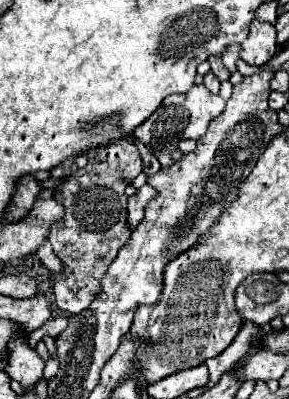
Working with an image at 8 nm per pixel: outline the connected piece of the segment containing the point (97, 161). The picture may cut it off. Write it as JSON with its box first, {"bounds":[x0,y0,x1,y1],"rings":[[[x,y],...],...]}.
{"bounds":[49,139,143,315],"rings":[[[127,139],[91,147],[87,155],[89,163],[69,177],[63,177],[63,183],[53,189],[53,199],[65,207],[65,213],[63,219],[51,227],[49,241],[53,245],[53,253],[63,261],[63,271],[49,273],[49,277],[53,281],[57,309],[69,315],[85,311],[87,303],[95,299],[99,279],[131,237],[131,229],[127,225],[125,187],[143,171],[141,155]]]}

